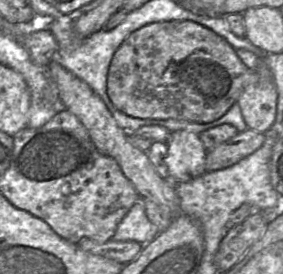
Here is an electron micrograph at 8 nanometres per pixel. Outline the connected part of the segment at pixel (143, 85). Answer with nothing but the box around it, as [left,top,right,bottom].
[107,21,258,123]

